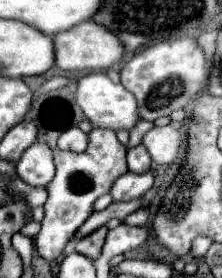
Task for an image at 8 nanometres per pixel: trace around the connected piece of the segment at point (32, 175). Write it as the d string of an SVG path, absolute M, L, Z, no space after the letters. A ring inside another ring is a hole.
M44 143L30 145L20 161L16 163L18 177L32 185L32 187L46 187L54 177L54 163L52 163L52 151Z

